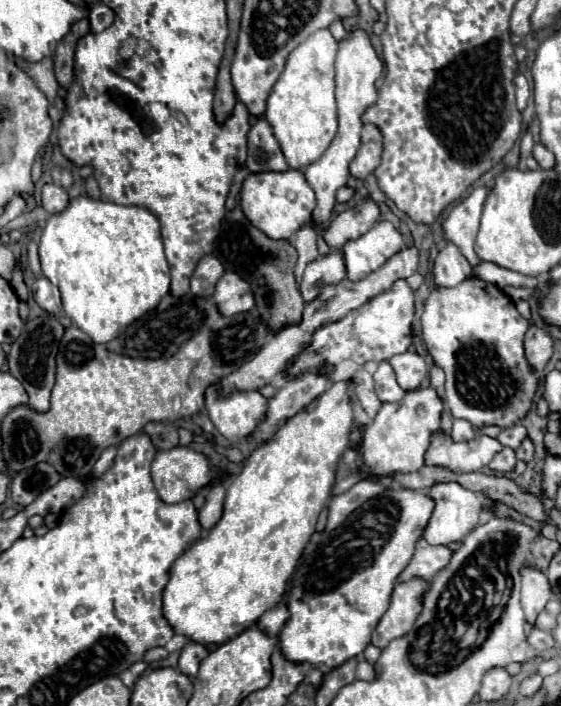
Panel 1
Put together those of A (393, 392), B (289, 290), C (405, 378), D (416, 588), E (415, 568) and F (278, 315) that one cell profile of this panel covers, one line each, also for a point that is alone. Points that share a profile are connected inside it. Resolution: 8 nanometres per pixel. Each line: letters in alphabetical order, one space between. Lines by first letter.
A
B F
C
D
E

